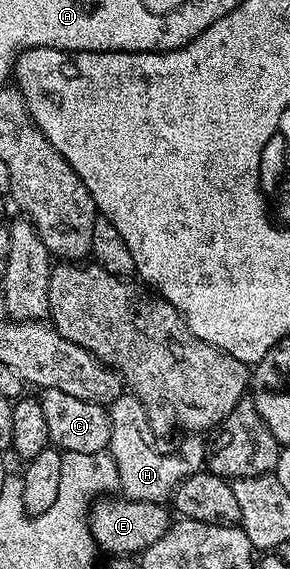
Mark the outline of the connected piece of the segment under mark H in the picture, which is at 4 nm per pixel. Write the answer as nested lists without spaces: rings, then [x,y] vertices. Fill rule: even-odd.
[[[130,394],[118,396],[109,405],[109,415],[111,418],[109,451],[113,462],[117,462],[119,487],[126,499],[154,504],[166,501],[166,496],[168,499],[178,484],[189,474],[200,471],[204,467],[208,449],[205,440],[203,444],[204,437],[199,434],[184,435],[179,448],[162,452],[155,445],[157,436],[151,431],[151,423],[148,422],[145,414],[145,406],[141,406],[136,396]]]

